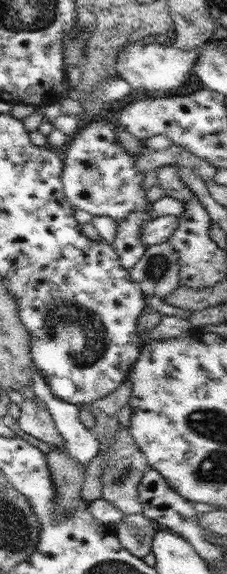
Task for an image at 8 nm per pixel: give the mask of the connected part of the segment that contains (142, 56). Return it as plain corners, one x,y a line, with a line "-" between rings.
142,41
126,43
118,51
116,59
116,70
128,84
144,90
179,90
182,92
189,75
194,74
194,63
200,55
202,47
192,48
192,50
180,50
174,45
161,45
158,43
144,44

